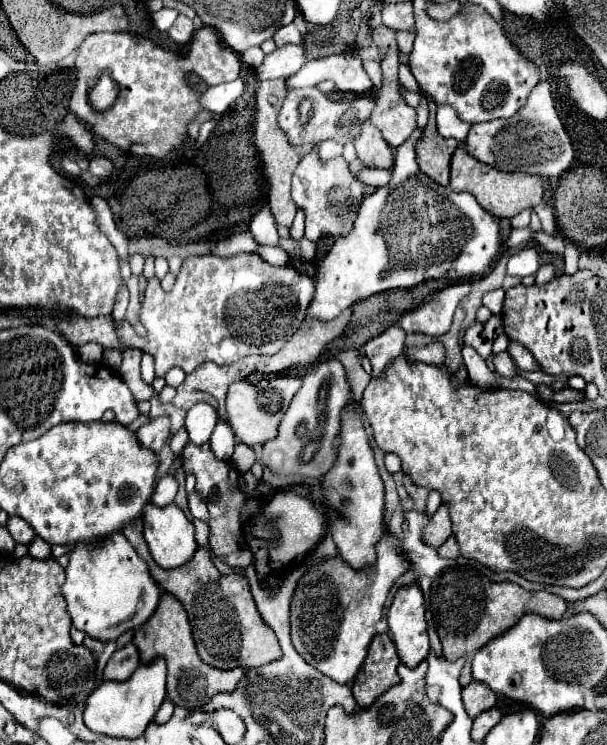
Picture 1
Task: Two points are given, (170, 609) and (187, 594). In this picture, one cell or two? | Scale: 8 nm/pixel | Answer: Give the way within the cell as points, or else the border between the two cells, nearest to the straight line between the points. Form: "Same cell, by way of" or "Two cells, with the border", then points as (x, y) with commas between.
Two cells, with the border (162, 592), (174, 595), (183, 604), (192, 627), (192, 634), (199, 657), (205, 663), (223, 669)

